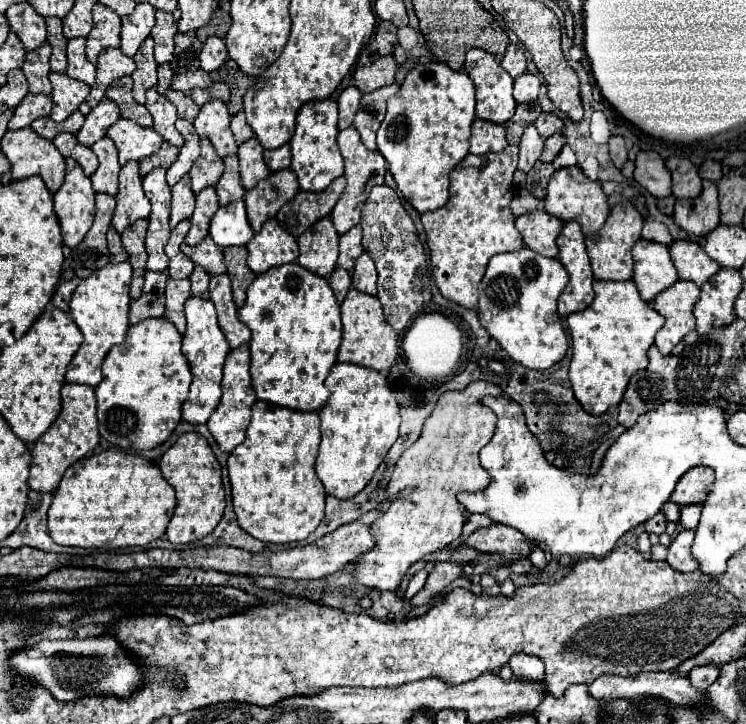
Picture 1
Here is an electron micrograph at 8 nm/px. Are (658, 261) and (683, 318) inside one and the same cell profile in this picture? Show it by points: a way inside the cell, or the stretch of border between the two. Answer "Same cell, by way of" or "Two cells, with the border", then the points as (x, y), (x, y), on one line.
Two cells, with the border (652, 303), (663, 290), (670, 288), (680, 279)

